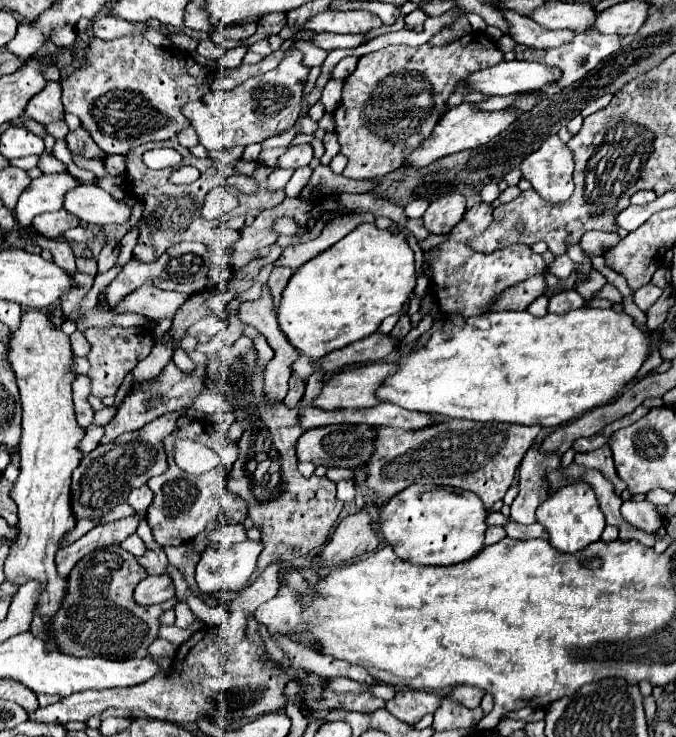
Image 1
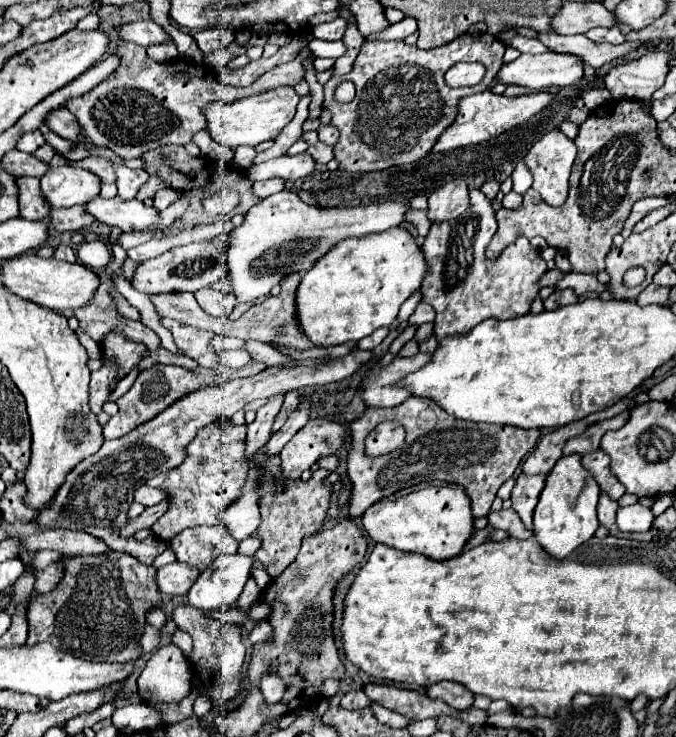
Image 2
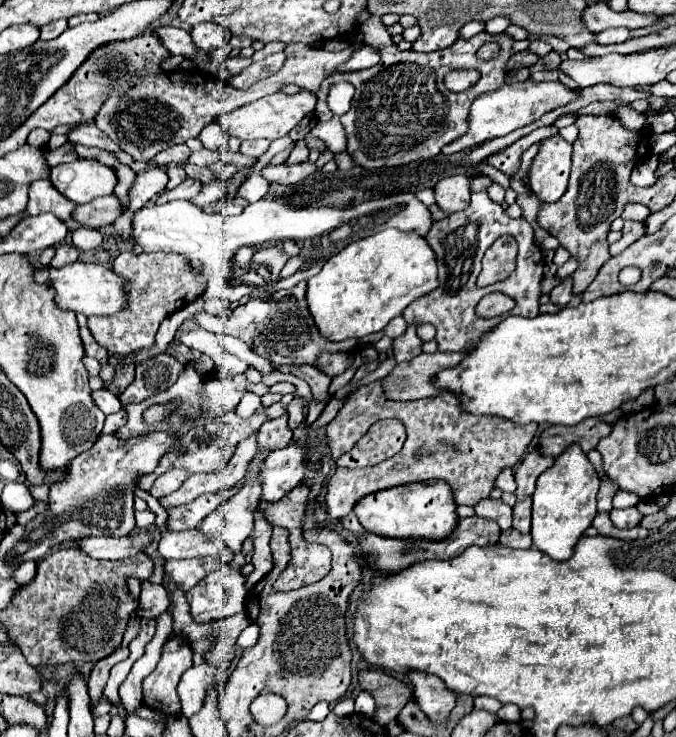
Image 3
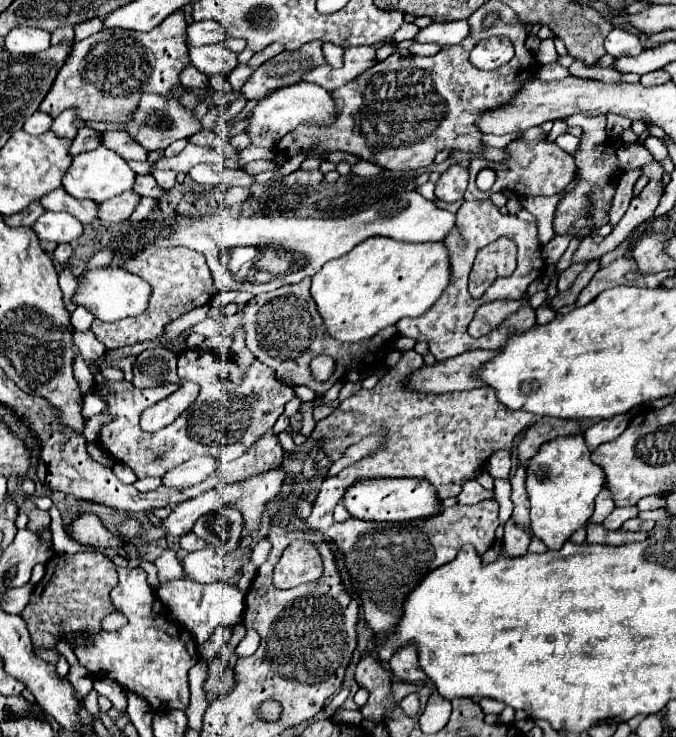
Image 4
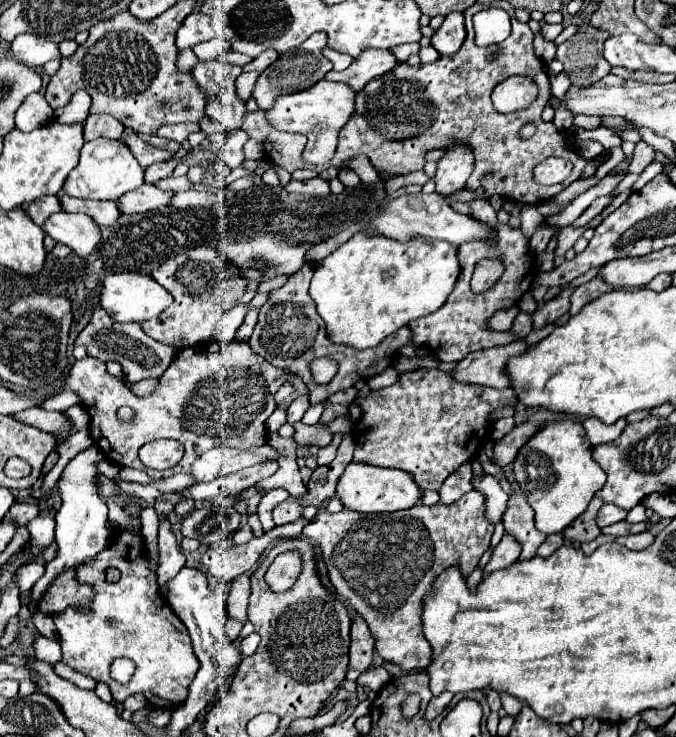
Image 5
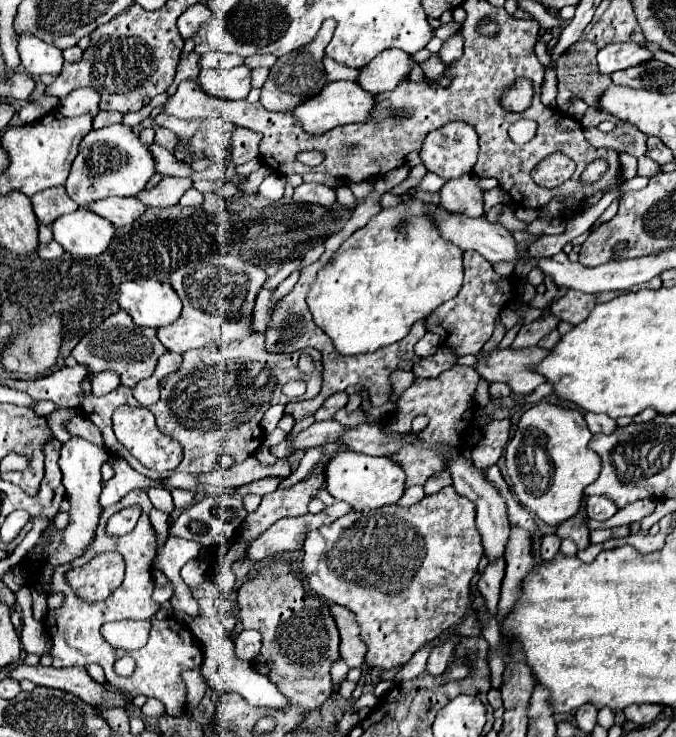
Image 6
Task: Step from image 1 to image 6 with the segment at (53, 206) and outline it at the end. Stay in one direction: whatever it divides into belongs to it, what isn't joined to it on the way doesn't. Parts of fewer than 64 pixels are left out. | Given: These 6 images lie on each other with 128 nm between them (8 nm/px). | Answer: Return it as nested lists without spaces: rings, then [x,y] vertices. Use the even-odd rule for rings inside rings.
[[[112,124],[100,130],[90,130],[84,136],[66,182],[66,192],[78,206],[88,206],[90,202],[108,196],[138,196],[154,174],[156,160],[140,136],[126,124]]]

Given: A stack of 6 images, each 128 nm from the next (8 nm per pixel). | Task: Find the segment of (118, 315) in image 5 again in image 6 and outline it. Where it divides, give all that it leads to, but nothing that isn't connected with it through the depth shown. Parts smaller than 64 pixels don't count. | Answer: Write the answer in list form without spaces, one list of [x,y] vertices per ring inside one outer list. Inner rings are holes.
[[[138,278],[120,284],[120,308],[140,326],[164,328],[182,314],[182,300],[170,284]]]

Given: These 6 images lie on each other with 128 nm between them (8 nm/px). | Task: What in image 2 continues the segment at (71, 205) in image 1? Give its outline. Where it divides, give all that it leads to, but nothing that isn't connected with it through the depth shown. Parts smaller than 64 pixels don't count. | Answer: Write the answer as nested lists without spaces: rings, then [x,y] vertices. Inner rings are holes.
[[[98,196],[96,200],[88,202],[86,208],[92,216],[96,216],[98,222],[104,222],[108,226],[118,226],[124,232],[140,232],[160,222],[158,208],[154,206],[148,208],[138,200],[122,200],[120,196],[110,200]]]

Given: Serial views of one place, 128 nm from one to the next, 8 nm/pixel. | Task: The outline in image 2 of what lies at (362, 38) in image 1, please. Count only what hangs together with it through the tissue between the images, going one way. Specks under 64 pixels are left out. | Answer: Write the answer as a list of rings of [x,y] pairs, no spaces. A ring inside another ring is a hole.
[[[404,18],[398,24],[392,24],[390,28],[368,36],[366,40],[378,40],[378,38],[382,38],[382,40],[404,40],[406,36],[410,36],[414,32],[416,32],[416,20],[414,18]]]

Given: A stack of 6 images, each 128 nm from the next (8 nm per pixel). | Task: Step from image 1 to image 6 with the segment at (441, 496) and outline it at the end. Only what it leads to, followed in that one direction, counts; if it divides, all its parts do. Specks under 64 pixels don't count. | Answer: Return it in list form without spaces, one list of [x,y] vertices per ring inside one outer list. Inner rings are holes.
[[[352,450],[336,452],[324,466],[326,490],[342,502],[348,502],[354,510],[368,512],[386,504],[396,504],[404,492],[404,470],[388,458],[372,458]]]

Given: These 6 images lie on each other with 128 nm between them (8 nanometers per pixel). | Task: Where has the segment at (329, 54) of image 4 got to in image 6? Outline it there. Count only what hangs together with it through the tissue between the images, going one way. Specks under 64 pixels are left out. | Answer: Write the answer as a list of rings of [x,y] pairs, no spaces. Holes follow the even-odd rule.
[[[328,56],[324,58],[324,68],[326,68],[330,82],[336,82],[336,80],[354,80],[356,82],[360,76],[360,70],[352,70],[352,68],[344,68],[340,64],[334,64]]]

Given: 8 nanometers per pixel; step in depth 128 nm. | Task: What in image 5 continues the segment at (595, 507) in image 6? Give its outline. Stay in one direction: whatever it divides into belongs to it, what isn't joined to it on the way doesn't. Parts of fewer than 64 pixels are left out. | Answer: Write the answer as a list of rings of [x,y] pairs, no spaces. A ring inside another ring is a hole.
[[[602,504],[602,508],[598,510],[596,514],[596,524],[602,528],[602,526],[610,526],[610,524],[616,524],[620,520],[626,518],[626,510],[624,508],[616,508],[614,504]]]

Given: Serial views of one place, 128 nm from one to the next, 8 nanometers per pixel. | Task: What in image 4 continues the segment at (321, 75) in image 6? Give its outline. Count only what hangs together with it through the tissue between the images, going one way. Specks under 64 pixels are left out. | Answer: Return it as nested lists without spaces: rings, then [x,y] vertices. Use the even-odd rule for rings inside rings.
[[[312,40],[298,50],[282,52],[272,60],[264,62],[244,84],[242,92],[248,100],[262,100],[278,88],[302,82],[302,78],[316,66],[324,66],[322,42]]]

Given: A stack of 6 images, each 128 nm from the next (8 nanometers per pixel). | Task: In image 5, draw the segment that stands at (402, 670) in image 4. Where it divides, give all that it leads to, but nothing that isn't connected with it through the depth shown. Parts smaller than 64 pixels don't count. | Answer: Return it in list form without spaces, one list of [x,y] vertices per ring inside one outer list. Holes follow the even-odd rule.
[[[416,370],[416,372],[406,372],[400,374],[398,382],[382,388],[382,390],[372,390],[370,396],[360,400],[360,408],[364,410],[362,420],[354,426],[356,436],[356,462],[368,462],[376,466],[386,466],[386,468],[398,468],[408,472],[414,482],[422,490],[438,490],[440,484],[466,460],[472,460],[478,452],[476,440],[480,440],[480,432],[484,430],[484,436],[488,434],[490,424],[488,414],[494,408],[500,408],[504,404],[516,406],[516,392],[512,388],[506,390],[496,390],[490,386],[476,386],[476,384],[466,384],[460,382],[452,376],[452,372],[442,372],[442,370]],[[464,494],[454,504],[416,504],[402,512],[384,514],[358,514],[346,508],[338,514],[330,514],[320,506],[314,522],[304,528],[304,536],[320,548],[320,556],[326,564],[328,580],[336,590],[336,596],[366,620],[380,658],[398,664],[404,670],[424,670],[432,664],[432,648],[422,632],[422,610],[426,594],[432,592],[436,578],[452,566],[458,566],[464,578],[470,576],[482,554],[488,550],[492,532],[494,526],[484,520],[484,496],[480,494]]]

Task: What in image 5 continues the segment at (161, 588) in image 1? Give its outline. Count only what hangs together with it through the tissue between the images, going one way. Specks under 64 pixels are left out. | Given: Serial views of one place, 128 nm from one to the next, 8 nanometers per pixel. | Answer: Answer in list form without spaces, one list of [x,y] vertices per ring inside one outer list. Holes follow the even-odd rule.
[[[300,518],[294,522],[288,522],[284,526],[274,526],[272,530],[264,532],[260,538],[252,538],[250,542],[242,546],[230,546],[230,548],[210,548],[204,552],[202,562],[204,570],[212,576],[216,576],[222,584],[238,578],[240,574],[248,572],[254,562],[280,538],[300,538],[302,528],[310,524],[310,520]]]

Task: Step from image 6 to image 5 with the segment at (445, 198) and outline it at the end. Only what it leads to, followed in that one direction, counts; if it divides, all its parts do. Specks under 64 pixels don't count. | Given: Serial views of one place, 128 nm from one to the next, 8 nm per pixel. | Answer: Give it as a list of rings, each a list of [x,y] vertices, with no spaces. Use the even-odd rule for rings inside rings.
[[[472,200],[472,202],[452,202],[450,204],[456,212],[476,216],[478,220],[484,220],[488,224],[496,224],[496,212],[488,204],[488,200]]]

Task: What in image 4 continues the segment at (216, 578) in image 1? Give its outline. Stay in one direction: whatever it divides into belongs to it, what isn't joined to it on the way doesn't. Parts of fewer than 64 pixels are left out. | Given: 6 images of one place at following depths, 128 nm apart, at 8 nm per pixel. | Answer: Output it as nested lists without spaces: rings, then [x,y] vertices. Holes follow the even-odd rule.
[[[178,578],[178,580],[160,582],[156,594],[162,600],[162,604],[176,616],[176,620],[190,630],[190,634],[198,644],[208,642],[216,632],[216,628],[232,626],[240,622],[244,616],[244,592],[239,588],[232,588],[228,582],[200,584],[190,578]]]

